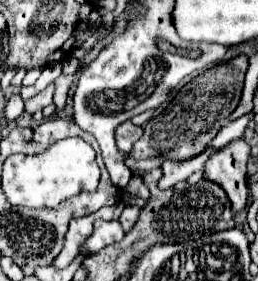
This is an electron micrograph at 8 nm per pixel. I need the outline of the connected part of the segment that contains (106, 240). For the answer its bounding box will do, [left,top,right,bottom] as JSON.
[80,221,124,253]

